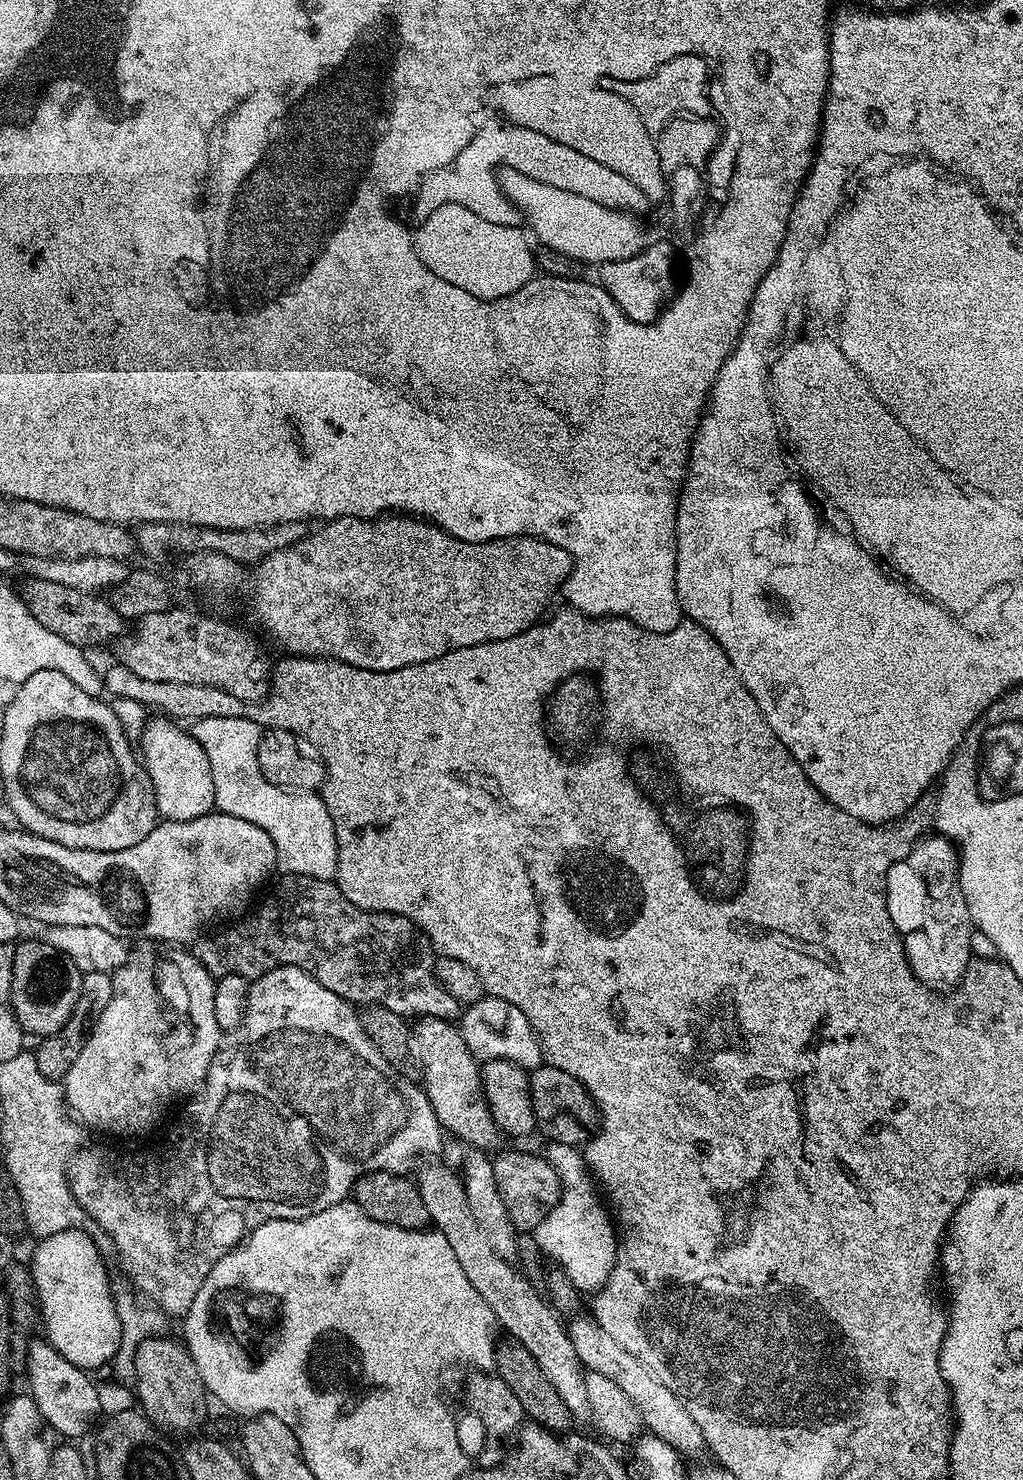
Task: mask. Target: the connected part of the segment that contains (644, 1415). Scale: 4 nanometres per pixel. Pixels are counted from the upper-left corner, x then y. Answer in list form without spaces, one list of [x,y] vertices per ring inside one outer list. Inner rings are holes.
[[[587,1319],[576,1320],[573,1324],[567,1325],[568,1337],[584,1368],[588,1372],[602,1374],[610,1378],[610,1382],[617,1384],[626,1393],[626,1398],[634,1402],[643,1427],[651,1435],[662,1438],[662,1442],[670,1442],[670,1446],[674,1446],[681,1454],[703,1449],[705,1443],[702,1430],[698,1430],[698,1422],[690,1418],[686,1406],[682,1406],[680,1399],[670,1394],[670,1389],[662,1386],[662,1382],[658,1382],[656,1375],[645,1364],[638,1362],[638,1358],[634,1358],[630,1350],[622,1350],[622,1346],[618,1346],[618,1342],[610,1338],[610,1334],[606,1334],[606,1330],[602,1330],[602,1326],[597,1324],[595,1319]]]

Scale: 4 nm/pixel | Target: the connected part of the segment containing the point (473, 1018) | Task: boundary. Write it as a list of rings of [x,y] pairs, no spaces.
[[[485,994],[478,1002],[467,1005],[459,1017],[458,1027],[477,1061],[509,1060],[525,1070],[538,1068],[542,1063],[540,1043],[526,1014],[502,998]]]

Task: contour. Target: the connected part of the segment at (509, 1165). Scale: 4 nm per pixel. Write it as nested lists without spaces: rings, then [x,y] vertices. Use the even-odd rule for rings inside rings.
[[[504,1152],[493,1159],[494,1182],[498,1182],[498,1194],[502,1194],[502,1206],[516,1227],[517,1233],[535,1233],[545,1218],[558,1206],[562,1199],[562,1176],[548,1160],[532,1152]],[[501,1155],[501,1156],[500,1156]],[[500,1156],[500,1157],[499,1157]]]

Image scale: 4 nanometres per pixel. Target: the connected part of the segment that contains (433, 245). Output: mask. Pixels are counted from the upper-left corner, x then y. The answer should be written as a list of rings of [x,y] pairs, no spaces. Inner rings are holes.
[[[455,198],[431,205],[432,213],[418,223],[418,250],[428,268],[440,274],[444,280],[454,282],[478,296],[506,296],[508,290],[518,290],[526,283],[530,274],[528,268],[529,233],[523,223],[512,226],[512,236],[516,236],[516,244],[508,244],[508,232],[504,232],[504,240],[488,240],[484,232],[488,232],[487,215],[479,216],[472,208],[459,204]]]

